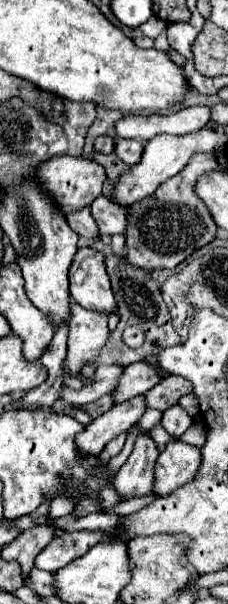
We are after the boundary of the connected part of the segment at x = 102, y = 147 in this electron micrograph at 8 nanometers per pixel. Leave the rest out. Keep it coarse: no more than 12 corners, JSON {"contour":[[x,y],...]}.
{"contour":[[98,136],[94,150],[100,154],[114,152],[114,140],[110,136]]}

